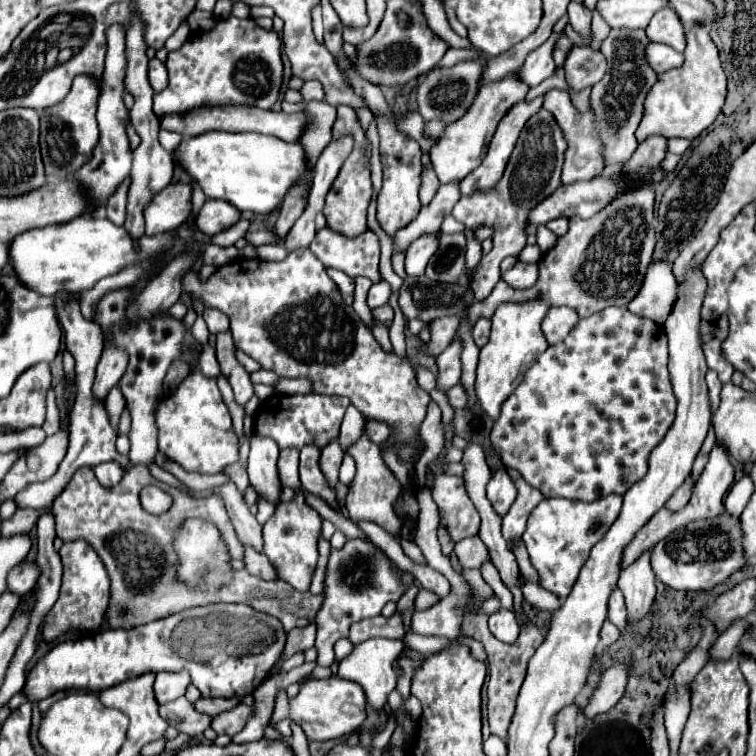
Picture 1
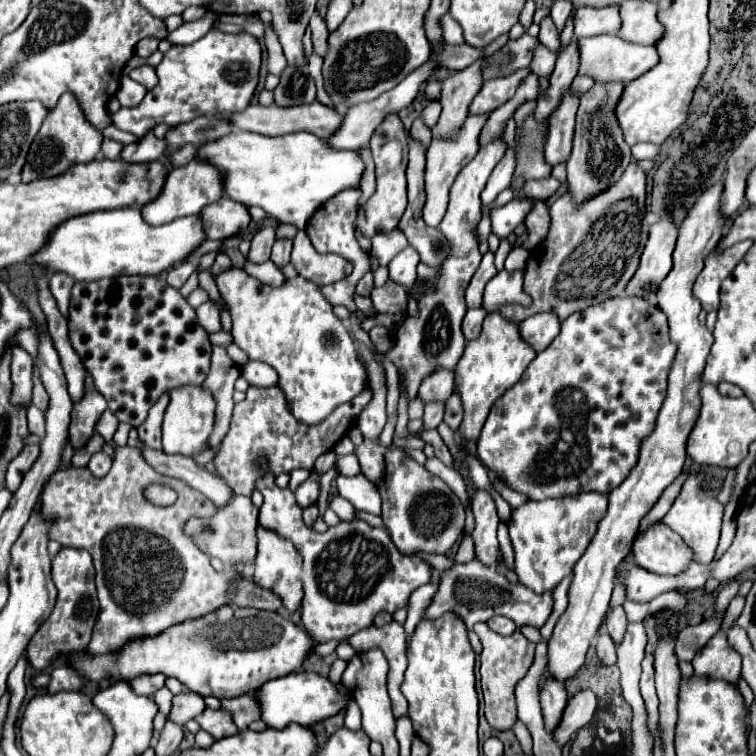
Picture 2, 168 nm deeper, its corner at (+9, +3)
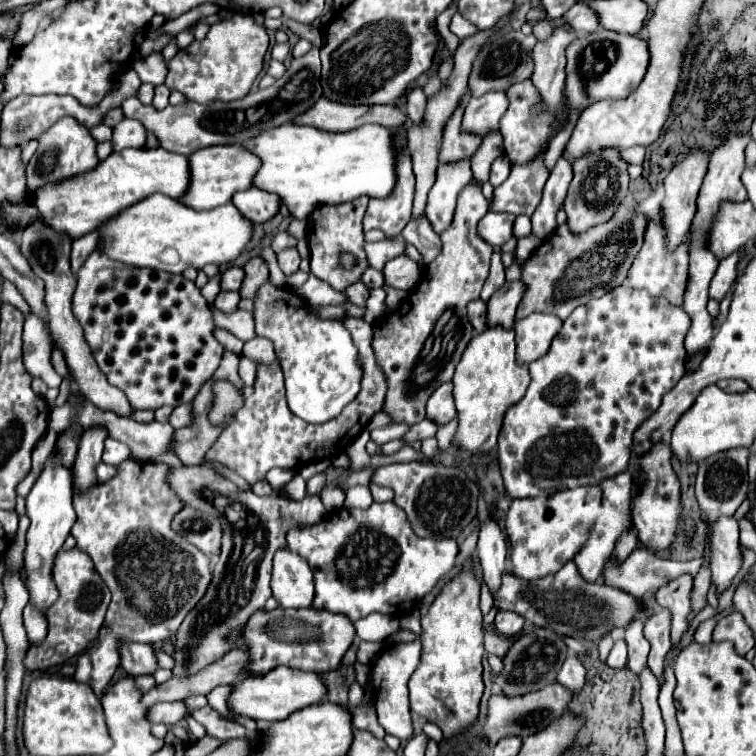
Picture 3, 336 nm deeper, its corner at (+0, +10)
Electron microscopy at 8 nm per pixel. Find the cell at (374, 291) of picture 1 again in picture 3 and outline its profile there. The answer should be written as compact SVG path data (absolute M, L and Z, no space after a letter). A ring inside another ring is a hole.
M368 268L362 274L362 282L366 282L368 288L380 288L380 286L384 286L384 274L376 268Z

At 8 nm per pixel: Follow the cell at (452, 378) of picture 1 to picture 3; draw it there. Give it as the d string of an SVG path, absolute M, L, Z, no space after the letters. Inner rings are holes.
M444 382L432 392L432 396L428 400L428 416L434 418L440 426L448 424L456 416L452 390L454 390L454 384L452 382Z

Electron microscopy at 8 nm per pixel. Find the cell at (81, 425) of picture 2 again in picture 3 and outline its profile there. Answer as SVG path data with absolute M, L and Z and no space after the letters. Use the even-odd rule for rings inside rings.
M92 426L92 428L84 430L82 440L78 444L76 464L72 468L72 472L76 476L76 486L80 490L86 490L86 488L90 488L90 484L96 484L94 468L102 458L106 438L108 438L108 432L104 426L98 426L98 428Z

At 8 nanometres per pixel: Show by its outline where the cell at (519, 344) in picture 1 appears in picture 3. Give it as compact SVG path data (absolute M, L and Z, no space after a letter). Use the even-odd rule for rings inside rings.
M496 324L482 334L476 334L470 340L466 352L462 354L462 360L456 366L452 382L454 382L454 402L460 418L454 442L458 442L470 454L494 450L504 412L524 396L530 384L528 366L518 364L516 360L514 330L512 328L506 330L504 326Z

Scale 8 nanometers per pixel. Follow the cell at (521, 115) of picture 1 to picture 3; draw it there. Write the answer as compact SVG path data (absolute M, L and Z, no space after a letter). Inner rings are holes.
M472 180L458 196L458 204L456 204L456 212L454 212L450 228L446 228L440 234L440 240L444 246L442 254L426 266L422 284L418 284L412 290L412 294L406 296L402 306L396 312L388 314L374 328L374 352L378 356L378 364L382 366L388 378L388 394L386 394L384 410L392 416L394 422L406 422L412 426L426 418L426 400L430 398L430 392L434 392L438 384L452 380L454 368L472 338L472 326L466 316L466 306L470 300L476 300L480 296L482 284L488 276L488 266L492 256L492 246L478 236L478 222L486 212L488 212L488 202L482 196L478 180Z

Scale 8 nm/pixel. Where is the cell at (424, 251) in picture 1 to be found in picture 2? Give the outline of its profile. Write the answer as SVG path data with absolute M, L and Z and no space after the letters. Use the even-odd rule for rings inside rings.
M413 247L403 249L389 263L389 279L403 285L405 291L409 291L409 313L411 315L415 315L415 305L417 305L417 301L411 297L411 289L417 279L417 271L415 271L417 263L419 263L419 257L417 257L417 251L413 251Z

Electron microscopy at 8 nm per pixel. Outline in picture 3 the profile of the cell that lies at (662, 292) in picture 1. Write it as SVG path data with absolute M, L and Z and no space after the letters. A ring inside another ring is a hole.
M692 150L664 180L666 194L662 200L662 228L664 228L664 236L666 236L666 250L670 250L670 252L684 242L684 238L690 230L690 222L696 214L696 196L702 186L706 170L708 170L708 156L704 152Z

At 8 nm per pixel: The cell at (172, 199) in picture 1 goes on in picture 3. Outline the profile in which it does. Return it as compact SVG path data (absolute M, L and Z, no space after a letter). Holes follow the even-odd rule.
M238 144L200 148L188 156L188 162L190 162L190 184L180 202L196 210L210 210L228 204L236 192L252 186L252 176L260 168L260 160Z

